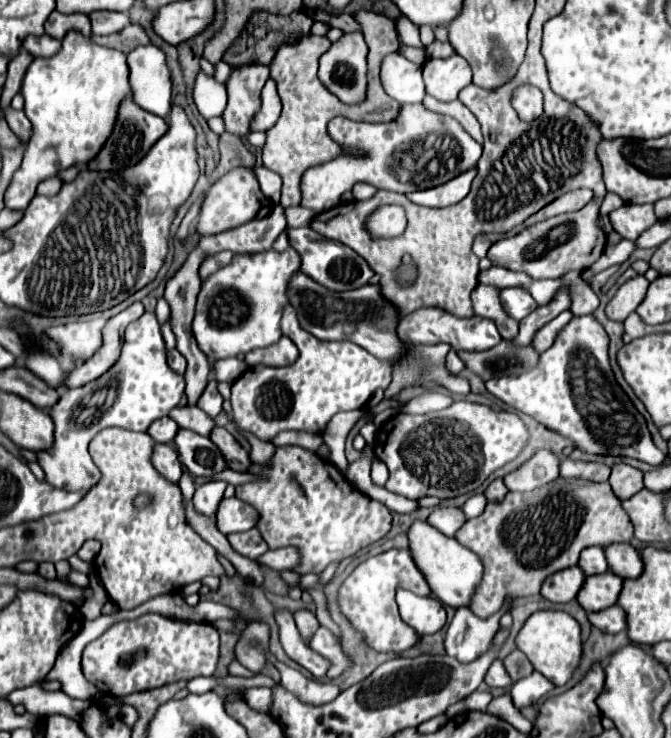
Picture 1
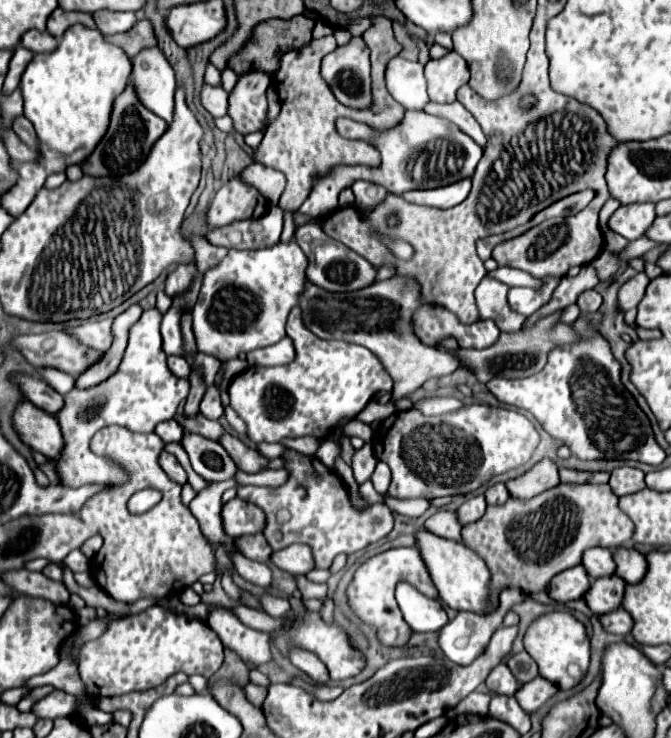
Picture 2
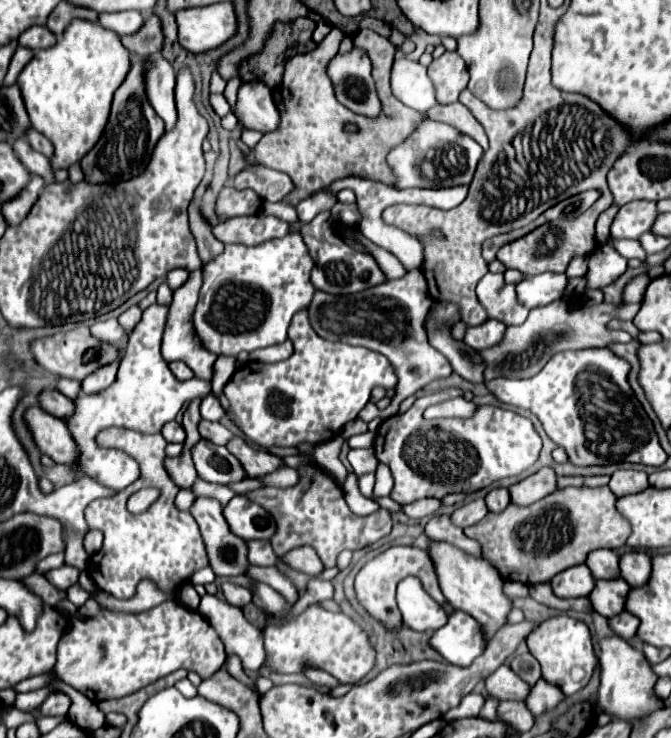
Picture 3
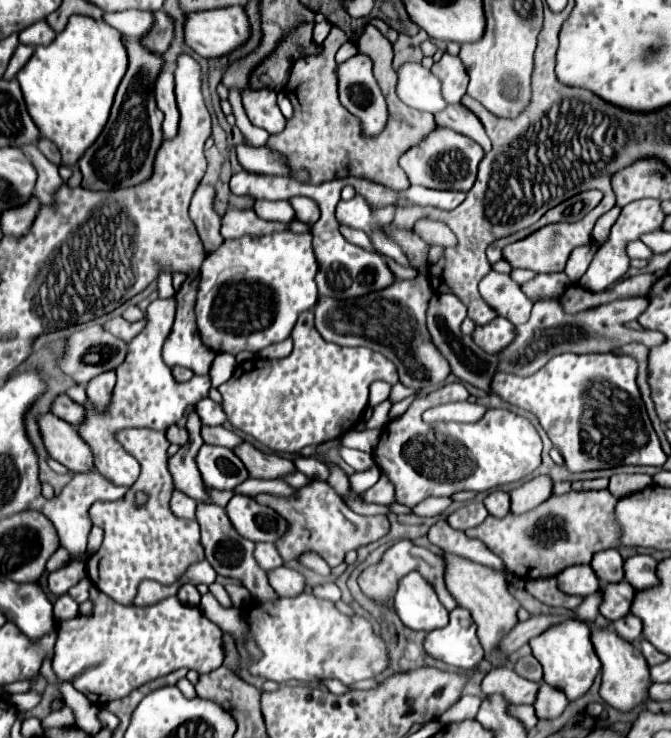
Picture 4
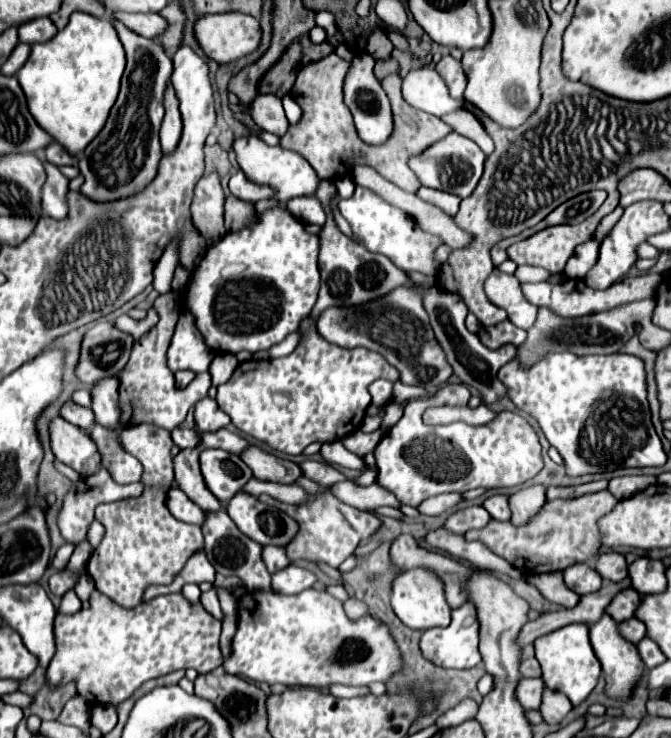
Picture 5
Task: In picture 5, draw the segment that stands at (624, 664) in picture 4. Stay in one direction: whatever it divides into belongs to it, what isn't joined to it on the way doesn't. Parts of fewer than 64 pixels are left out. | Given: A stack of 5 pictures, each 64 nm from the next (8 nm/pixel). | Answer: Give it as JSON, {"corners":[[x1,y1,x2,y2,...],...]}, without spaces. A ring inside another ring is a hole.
{"corners":[[604,614,596,624,590,626,590,640,592,640,592,648,594,648,594,652,596,652,596,656,598,656,600,664,602,664,608,696,626,700,630,696,630,690,632,690,634,682,640,678,640,674,644,670,644,664,642,664,642,660,640,660,640,656,636,652,636,646,632,642,628,642,618,632,618,624,608,614]]}

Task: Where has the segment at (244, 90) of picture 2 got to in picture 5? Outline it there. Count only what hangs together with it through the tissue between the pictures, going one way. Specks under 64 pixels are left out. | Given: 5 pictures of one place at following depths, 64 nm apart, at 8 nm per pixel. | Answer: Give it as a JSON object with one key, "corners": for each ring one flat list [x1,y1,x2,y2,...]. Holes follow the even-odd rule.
{"corners":[[260,94,250,104,250,114,258,126,262,126,266,132,276,136,284,136,290,126,282,108,282,100,272,94]]}

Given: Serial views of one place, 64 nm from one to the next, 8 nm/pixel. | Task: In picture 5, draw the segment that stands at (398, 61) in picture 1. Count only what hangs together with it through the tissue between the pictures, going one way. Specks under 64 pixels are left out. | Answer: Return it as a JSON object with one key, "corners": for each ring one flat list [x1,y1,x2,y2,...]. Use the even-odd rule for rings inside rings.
{"corners":[[434,68,412,70,402,82,402,94,406,102,434,116,446,116,450,112,466,108,464,100,454,100,450,96,446,82]]}

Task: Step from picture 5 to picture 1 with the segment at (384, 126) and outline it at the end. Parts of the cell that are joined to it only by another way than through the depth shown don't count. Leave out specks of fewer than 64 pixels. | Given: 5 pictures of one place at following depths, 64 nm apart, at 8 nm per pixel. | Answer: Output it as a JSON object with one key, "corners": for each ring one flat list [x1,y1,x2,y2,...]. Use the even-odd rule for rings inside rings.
{"corners":[[362,32,354,34,344,34,338,42,330,46,330,50,320,58,320,70,318,78,322,84,342,102,346,104,358,104,366,100,366,72,368,72,368,62,366,62,366,42]]}

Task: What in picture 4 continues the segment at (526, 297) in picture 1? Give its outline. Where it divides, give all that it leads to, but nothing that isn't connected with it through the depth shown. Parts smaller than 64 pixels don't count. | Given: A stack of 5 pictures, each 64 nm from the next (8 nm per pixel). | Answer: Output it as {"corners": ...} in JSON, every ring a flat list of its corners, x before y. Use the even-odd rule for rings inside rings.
{"corners":[[560,272,560,274,540,274,540,276,536,276,534,280,522,284,522,290,524,290,524,294,526,294,532,302,536,302,536,300,542,298,542,296,562,294,564,288,570,286,570,284,572,284,572,282,570,282,570,278,568,278,564,272]]}

